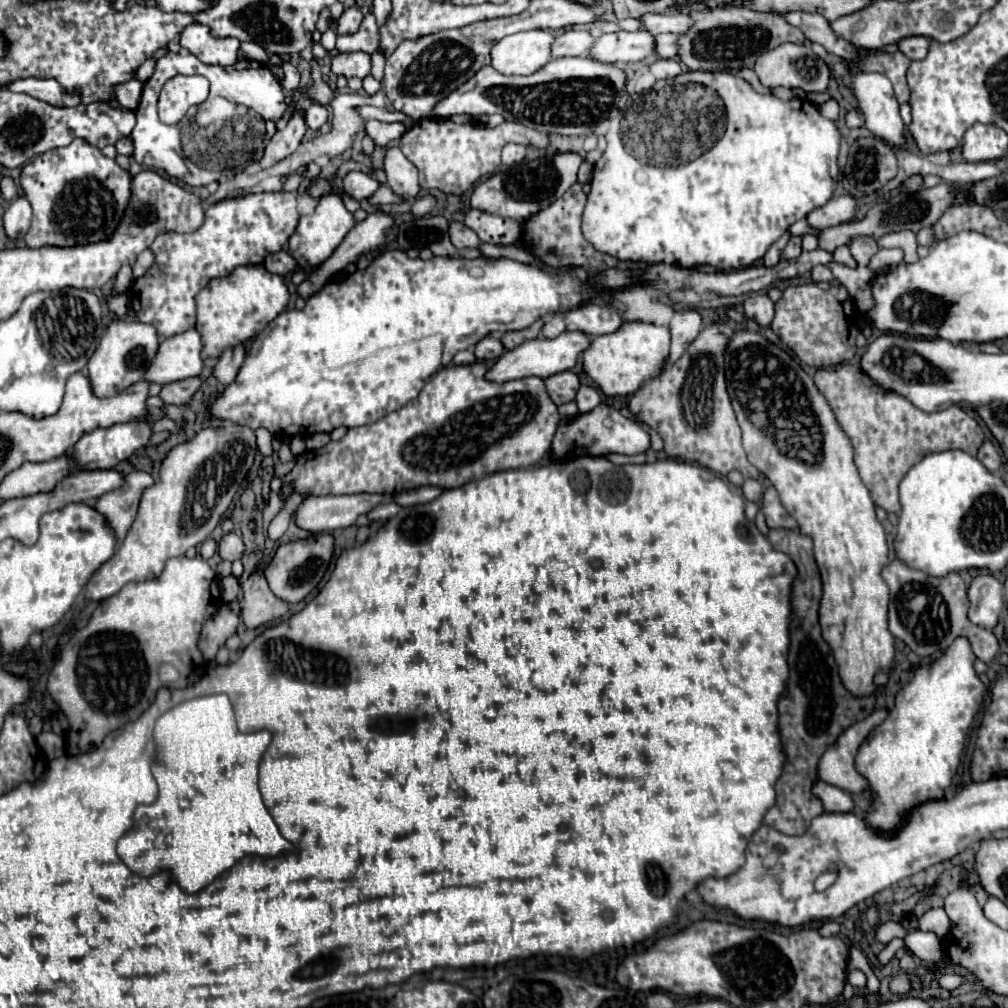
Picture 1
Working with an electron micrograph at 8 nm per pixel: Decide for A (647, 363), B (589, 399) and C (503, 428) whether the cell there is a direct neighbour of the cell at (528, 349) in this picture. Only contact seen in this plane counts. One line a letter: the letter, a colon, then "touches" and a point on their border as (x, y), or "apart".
A: touches (585, 348)
B: apart
C: touches (509, 380)

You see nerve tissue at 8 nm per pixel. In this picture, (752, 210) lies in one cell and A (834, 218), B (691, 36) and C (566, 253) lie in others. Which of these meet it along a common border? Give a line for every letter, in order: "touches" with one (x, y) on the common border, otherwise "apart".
A: touches (819, 206)
B: touches (713, 71)
C: touches (593, 245)

